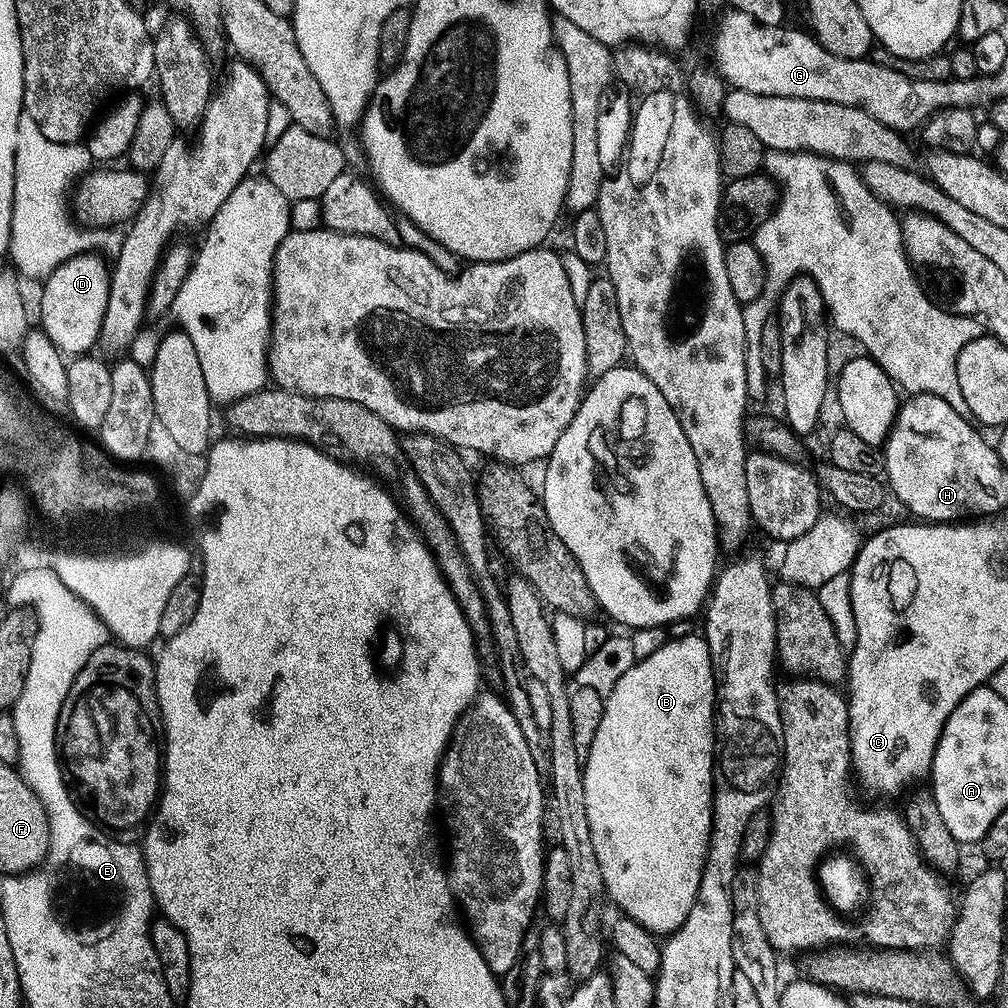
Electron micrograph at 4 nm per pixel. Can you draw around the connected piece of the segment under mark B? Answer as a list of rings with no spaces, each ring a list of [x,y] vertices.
[[[703,635],[696,636],[680,636],[677,640],[672,640],[669,644],[664,644],[661,648],[656,648],[648,657],[637,659],[636,664],[630,670],[626,670],[626,674],[622,674],[622,679],[618,681],[618,686],[614,686],[614,690],[607,696],[604,702],[604,713],[602,714],[602,722],[598,722],[598,734],[594,734],[594,742],[590,746],[590,754],[588,759],[583,761],[584,766],[584,785],[586,786],[586,818],[590,818],[590,834],[594,838],[594,850],[598,853],[598,862],[602,866],[602,878],[608,887],[608,895],[611,903],[616,903],[623,915],[629,916],[634,922],[638,922],[642,926],[646,926],[654,934],[671,934],[683,927],[686,918],[690,914],[690,910],[696,904],[696,895],[700,889],[700,879],[704,870],[704,859],[708,853],[708,839],[712,833],[712,807],[713,807],[713,789],[714,789],[714,757],[718,752],[717,743],[717,725],[714,721],[717,719],[717,682],[715,674],[712,672],[710,650],[704,641]]]

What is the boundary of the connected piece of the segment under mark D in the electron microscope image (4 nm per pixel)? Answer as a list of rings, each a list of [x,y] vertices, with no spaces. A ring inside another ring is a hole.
[[[85,254],[75,256],[59,264],[52,275],[43,281],[44,293],[40,296],[40,320],[39,327],[43,328],[45,334],[56,349],[69,357],[75,358],[93,351],[97,347],[100,338],[100,327],[102,318],[106,314],[106,302],[108,301],[108,282],[110,279],[109,265],[104,265],[99,260],[99,255]]]

